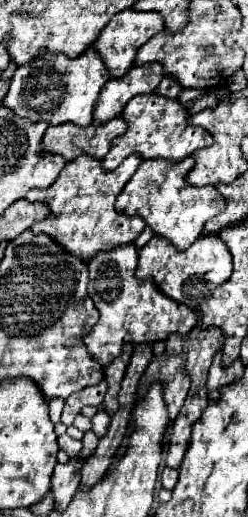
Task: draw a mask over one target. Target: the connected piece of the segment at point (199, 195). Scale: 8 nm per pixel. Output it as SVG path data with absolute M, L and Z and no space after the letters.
M193 157L185 161L141 161L135 175L127 181L117 197L117 211L139 215L161 237L167 237L177 249L187 249L199 235L203 225L225 209L225 199L213 185L191 187L185 177L193 167Z

